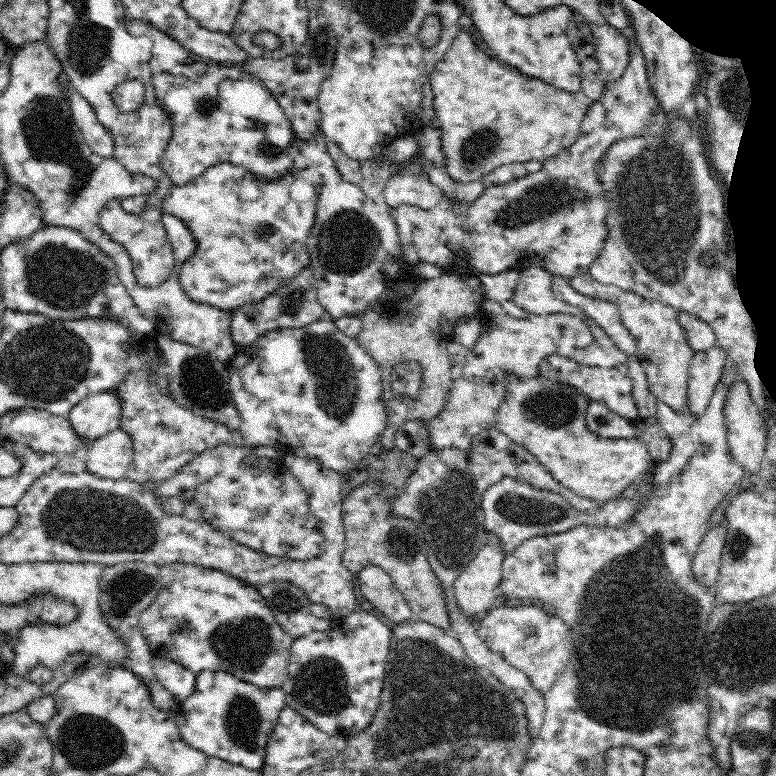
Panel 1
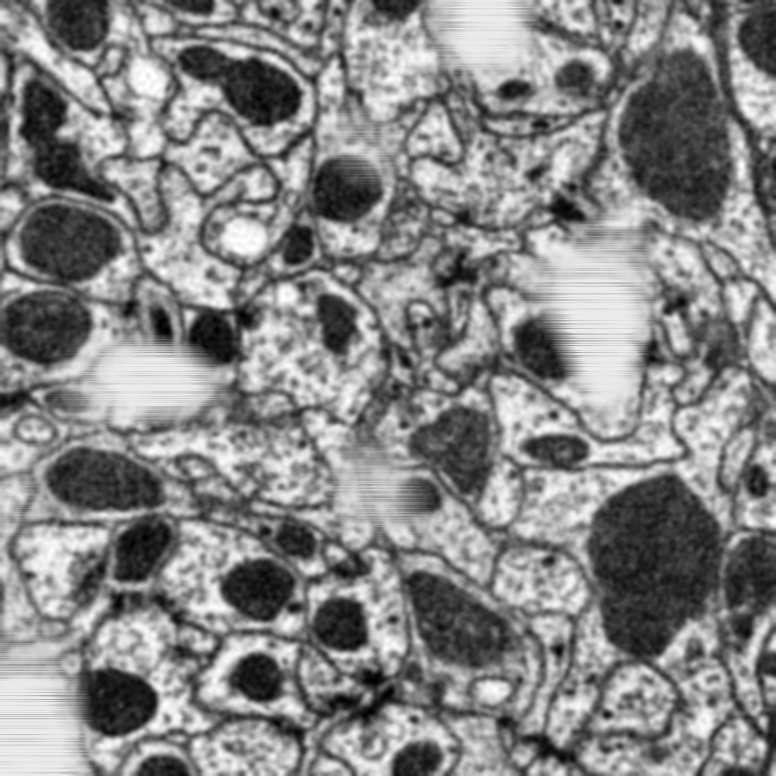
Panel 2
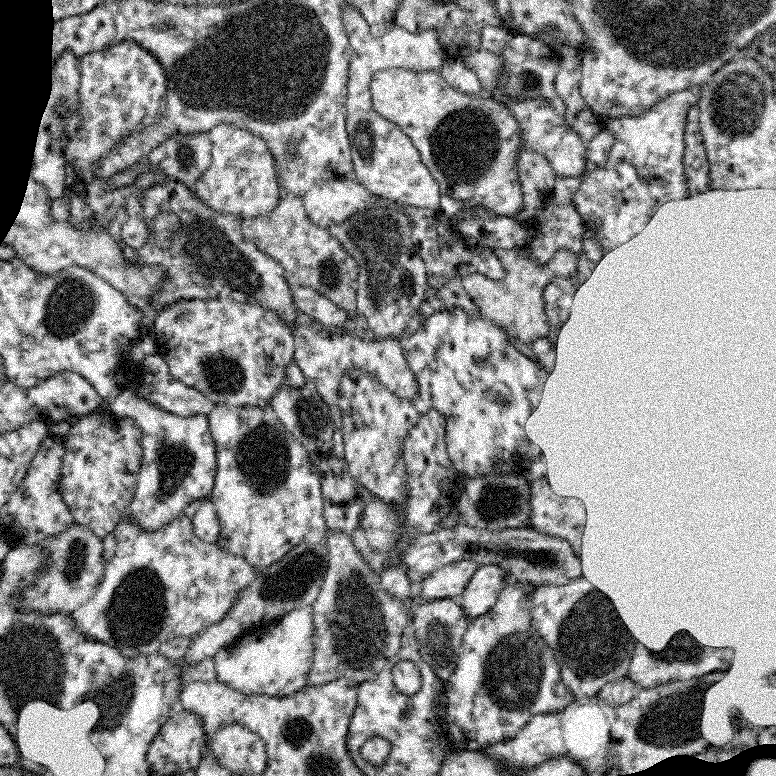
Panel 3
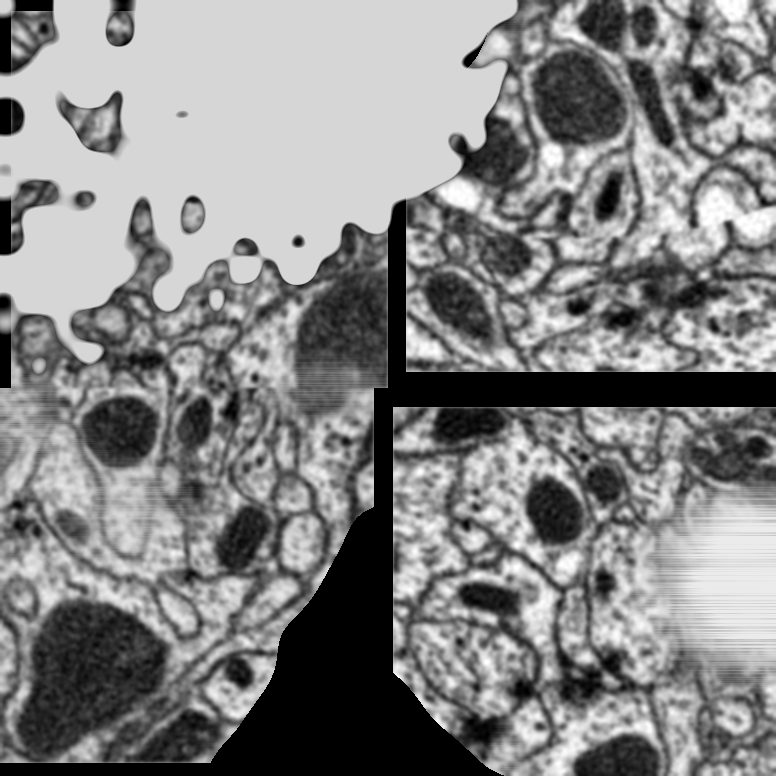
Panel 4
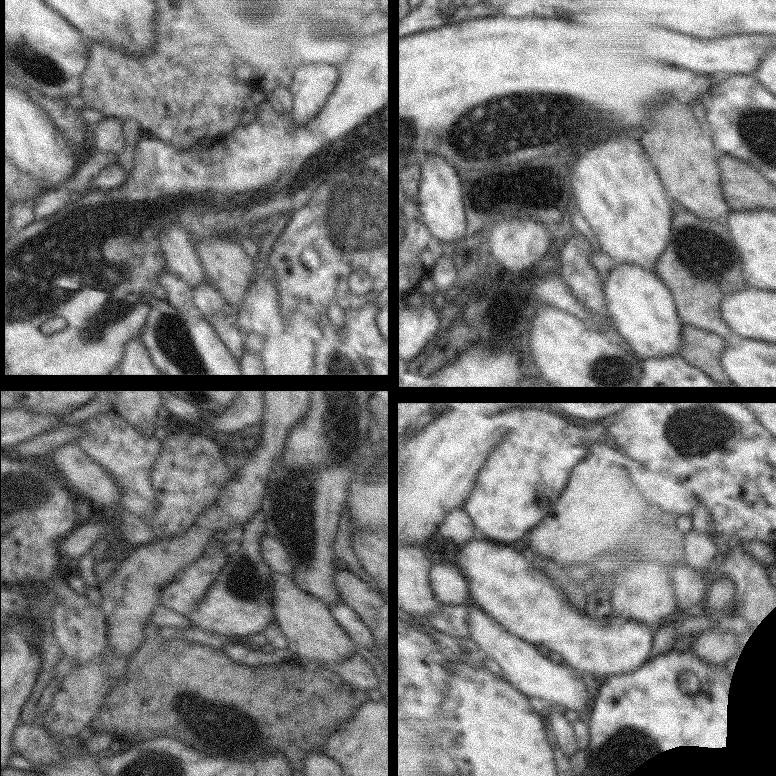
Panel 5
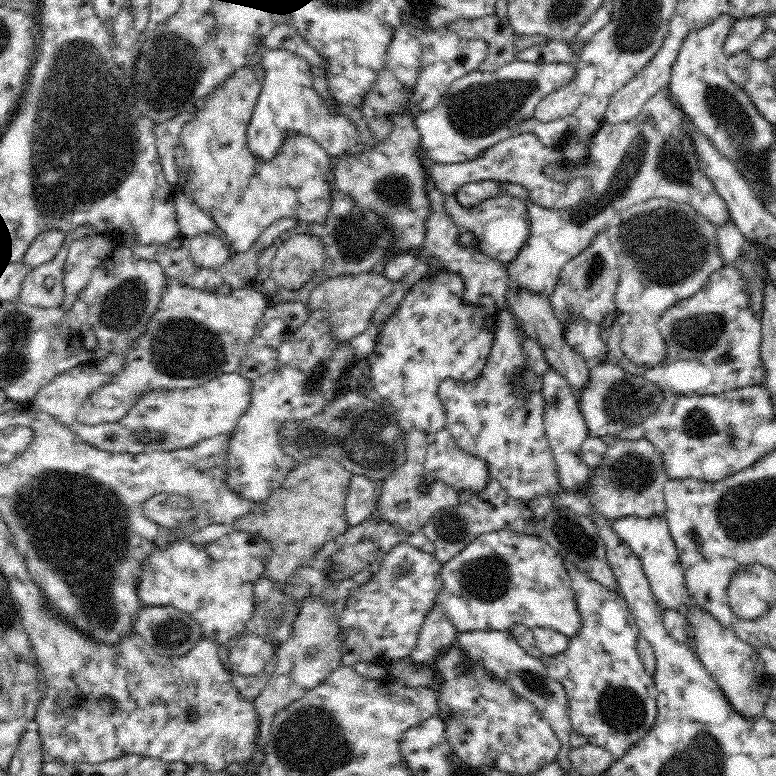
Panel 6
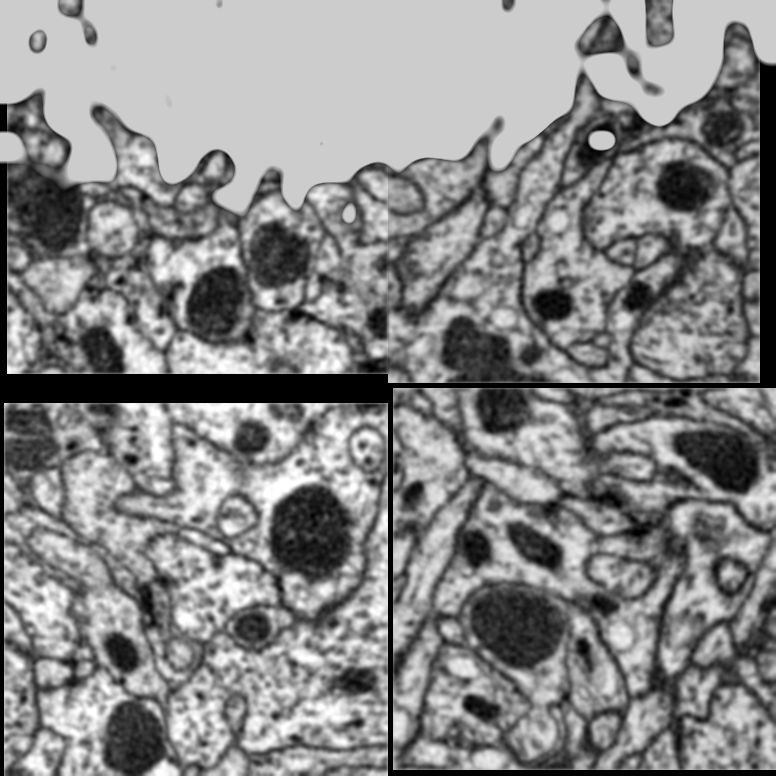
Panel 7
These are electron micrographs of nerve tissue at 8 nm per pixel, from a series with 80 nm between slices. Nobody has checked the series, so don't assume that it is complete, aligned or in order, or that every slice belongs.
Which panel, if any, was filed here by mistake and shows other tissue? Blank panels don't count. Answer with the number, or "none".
5

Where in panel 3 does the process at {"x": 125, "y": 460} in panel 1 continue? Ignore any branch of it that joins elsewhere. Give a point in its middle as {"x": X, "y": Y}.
{"x": 452, "y": 579}

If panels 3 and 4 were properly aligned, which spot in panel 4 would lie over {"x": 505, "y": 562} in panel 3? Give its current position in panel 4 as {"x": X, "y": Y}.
{"x": 609, "y": 245}

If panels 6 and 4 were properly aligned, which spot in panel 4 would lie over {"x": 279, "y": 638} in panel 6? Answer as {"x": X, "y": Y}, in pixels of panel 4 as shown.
{"x": 717, "y": 690}

